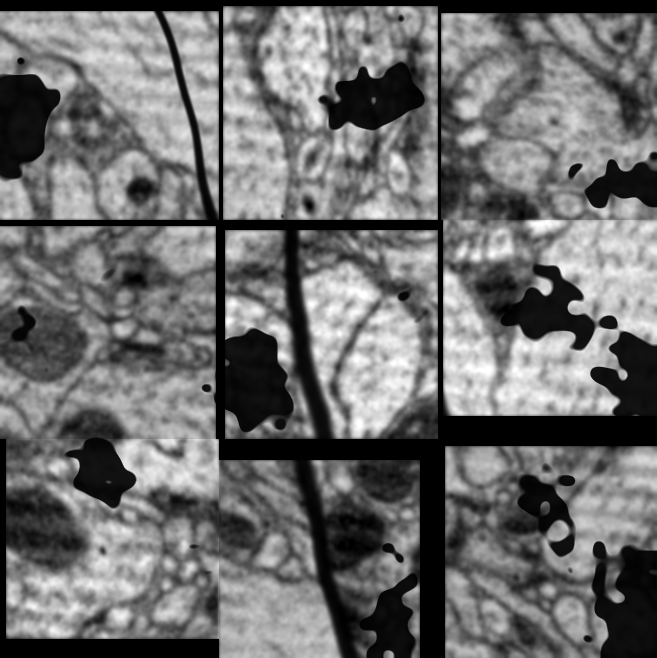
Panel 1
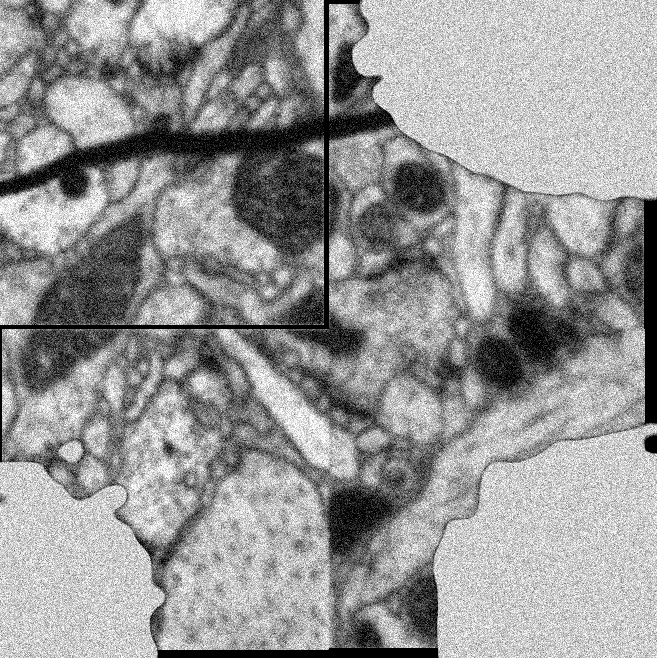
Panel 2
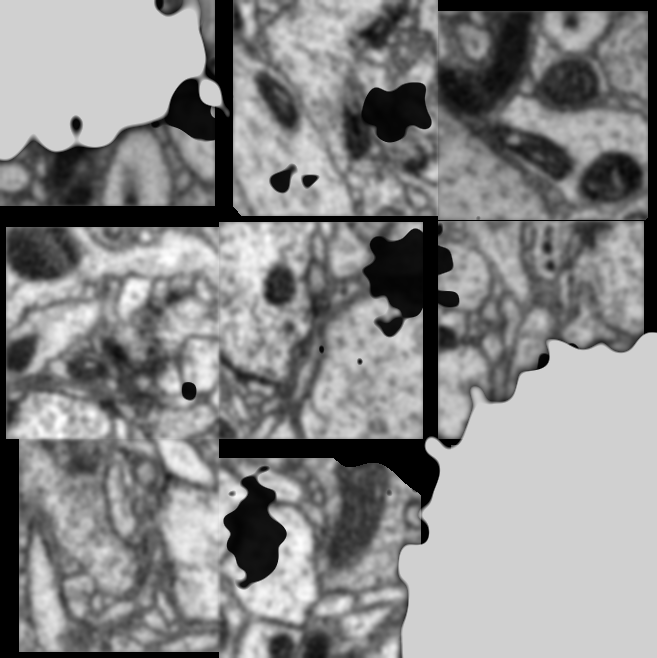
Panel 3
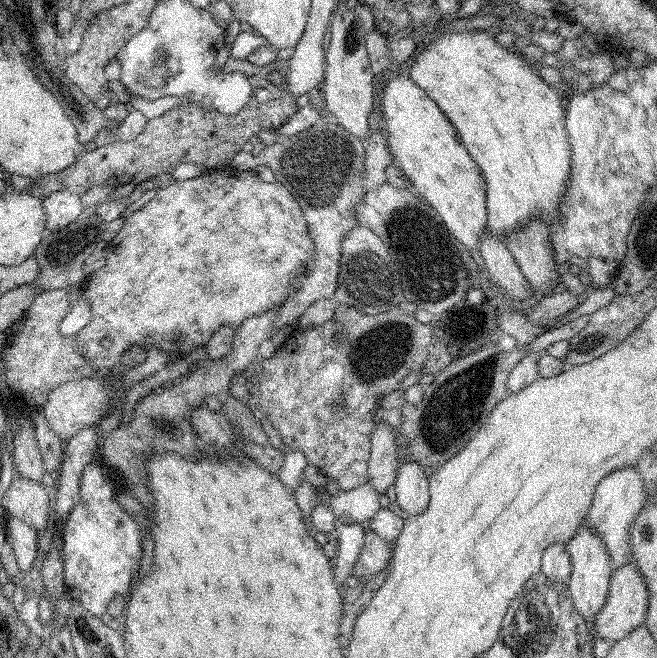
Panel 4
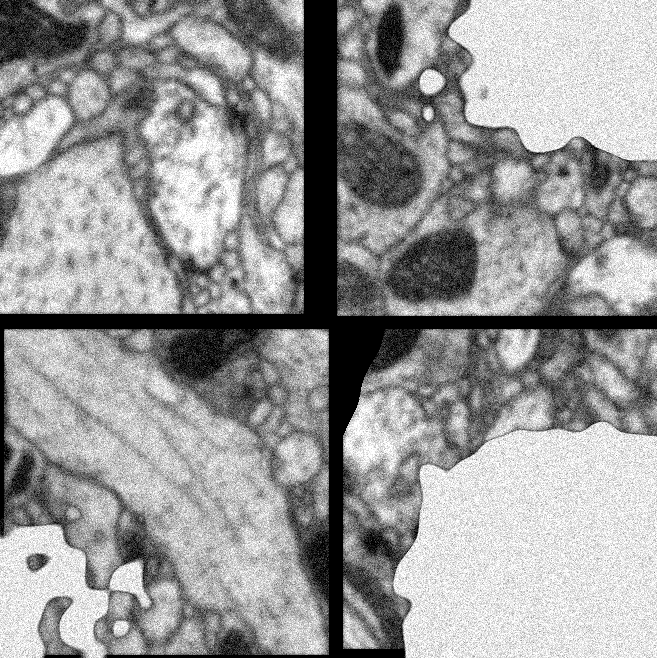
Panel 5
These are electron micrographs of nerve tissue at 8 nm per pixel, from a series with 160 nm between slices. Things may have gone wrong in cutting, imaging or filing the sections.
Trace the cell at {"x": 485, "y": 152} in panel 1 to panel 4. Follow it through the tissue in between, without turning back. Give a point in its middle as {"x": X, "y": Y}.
{"x": 76, "y": 405}

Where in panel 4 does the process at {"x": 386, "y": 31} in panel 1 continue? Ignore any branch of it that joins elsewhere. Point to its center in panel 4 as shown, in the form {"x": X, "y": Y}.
{"x": 23, "y": 541}

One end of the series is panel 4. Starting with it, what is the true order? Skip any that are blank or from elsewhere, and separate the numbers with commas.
4, 1, 5, 2, 3

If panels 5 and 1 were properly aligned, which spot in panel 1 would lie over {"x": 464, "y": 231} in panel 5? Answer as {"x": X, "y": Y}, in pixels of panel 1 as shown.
{"x": 128, "y": 399}

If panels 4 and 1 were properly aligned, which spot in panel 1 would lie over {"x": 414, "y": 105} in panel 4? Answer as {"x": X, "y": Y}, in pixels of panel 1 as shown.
{"x": 393, "y": 313}

